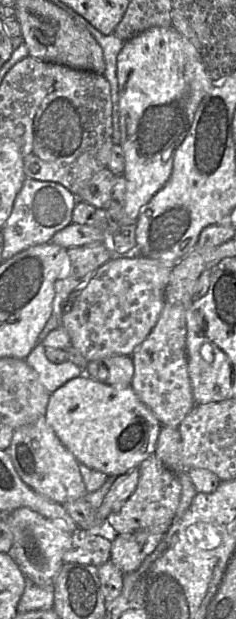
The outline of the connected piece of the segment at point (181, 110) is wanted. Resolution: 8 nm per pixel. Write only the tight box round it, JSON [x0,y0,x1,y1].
[51,26,212,248]

